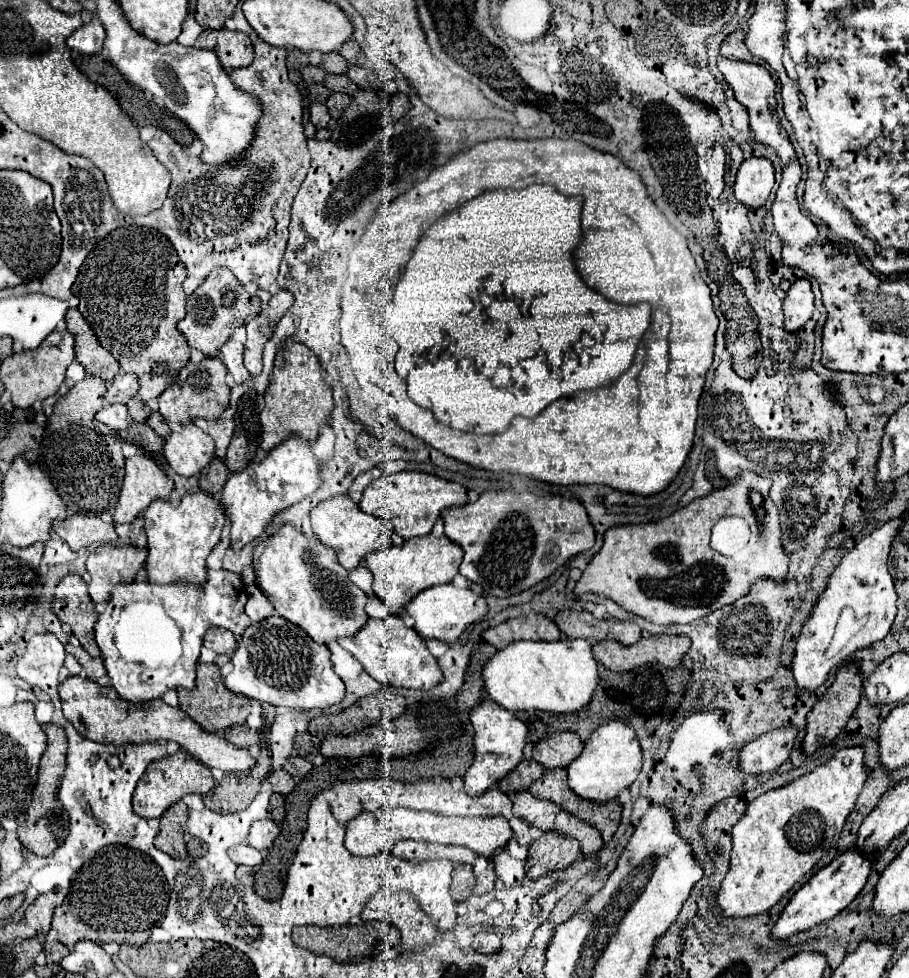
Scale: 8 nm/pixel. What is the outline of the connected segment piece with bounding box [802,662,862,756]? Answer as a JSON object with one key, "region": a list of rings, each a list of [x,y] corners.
{"region":[[[854,662],[844,664],[836,674],[834,684],[826,690],[826,694],[814,704],[814,708],[806,716],[806,736],[802,740],[804,756],[812,756],[818,748],[822,748],[824,744],[830,744],[842,732],[842,728],[846,726],[848,718],[852,716],[856,704],[860,702],[860,696],[862,696],[862,676],[858,674]]]}

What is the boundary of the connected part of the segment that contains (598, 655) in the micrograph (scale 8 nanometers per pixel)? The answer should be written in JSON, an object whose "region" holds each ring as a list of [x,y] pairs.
{"region":[[[660,634],[660,636],[642,636],[636,644],[624,646],[616,640],[598,642],[592,646],[594,658],[602,662],[608,670],[628,672],[640,664],[658,662],[666,668],[674,668],[682,662],[684,654],[690,648],[688,636]]]}

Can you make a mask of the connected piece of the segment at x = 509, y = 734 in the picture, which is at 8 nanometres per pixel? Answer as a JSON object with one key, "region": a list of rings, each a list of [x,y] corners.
{"region":[[[484,696],[472,708],[470,722],[476,730],[476,734],[474,734],[474,762],[464,776],[464,784],[466,784],[466,792],[470,796],[480,796],[490,786],[494,786],[498,780],[502,780],[510,770],[514,770],[518,766],[518,762],[522,760],[522,750],[526,746],[528,726],[522,720],[518,720],[512,712],[500,708],[500,704],[496,704],[488,696]]]}

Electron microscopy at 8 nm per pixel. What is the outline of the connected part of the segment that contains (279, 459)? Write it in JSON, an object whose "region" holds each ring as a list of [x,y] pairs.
{"region":[[[292,434],[276,448],[268,450],[260,460],[248,462],[240,472],[230,474],[222,490],[220,502],[226,508],[226,516],[232,520],[232,548],[240,550],[264,532],[276,512],[304,500],[320,486],[320,464],[312,452],[312,444],[302,436]]]}

